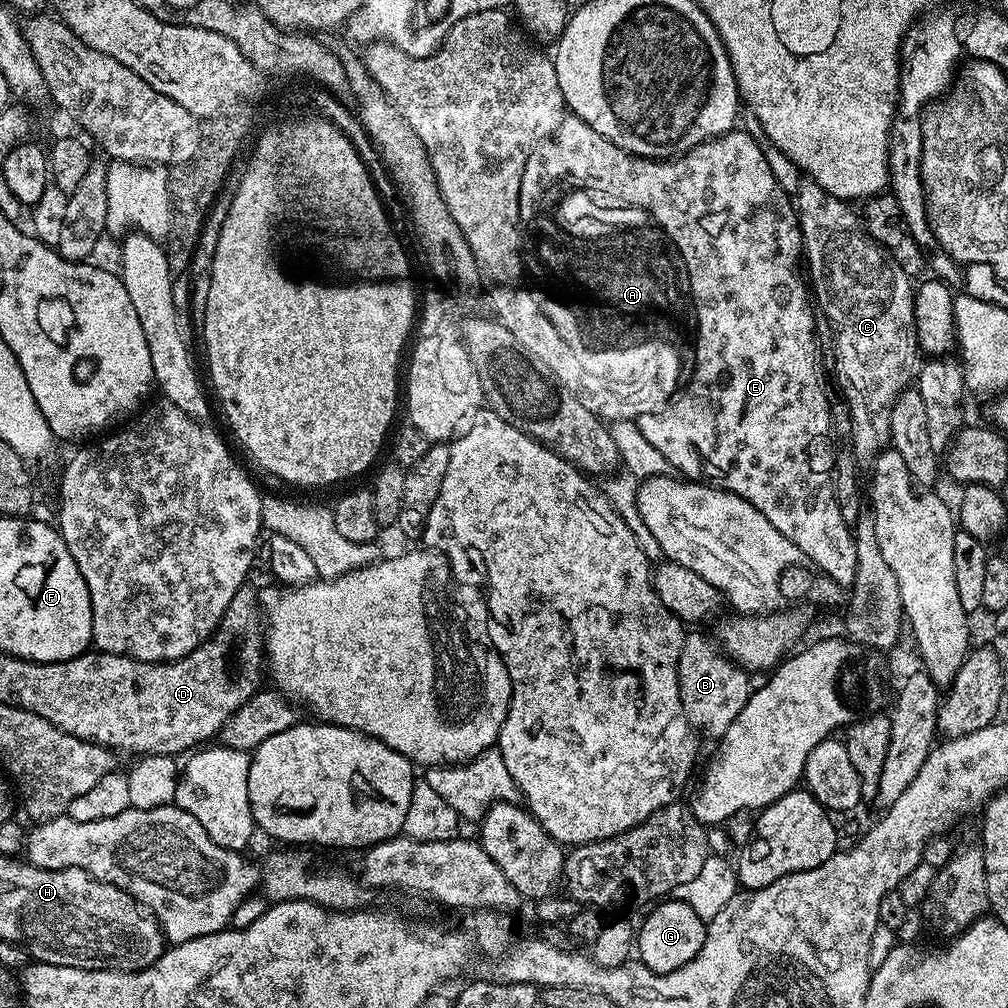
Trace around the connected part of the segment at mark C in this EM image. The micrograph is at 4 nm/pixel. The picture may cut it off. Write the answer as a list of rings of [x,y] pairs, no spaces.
[[[804,178],[801,179],[800,189],[794,192],[794,203],[800,217],[800,232],[804,236],[803,259],[806,261],[806,268],[812,271],[810,284],[814,289],[814,300],[818,305],[819,311],[828,319],[828,325],[832,328],[834,345],[836,344],[836,368],[840,371],[840,388],[844,391],[844,396],[848,399],[848,416],[852,419],[852,448],[856,451],[856,456],[865,462],[871,462],[880,455],[881,451],[889,447],[892,435],[890,434],[890,409],[902,394],[905,388],[913,383],[914,373],[918,368],[918,345],[916,343],[916,323],[914,322],[914,284],[910,277],[904,273],[902,266],[898,266],[896,257],[891,255],[888,249],[882,247],[875,238],[871,236],[868,229],[864,226],[864,221],[858,215],[855,207],[849,206],[845,201],[839,200],[834,194],[830,194],[818,182]]]

